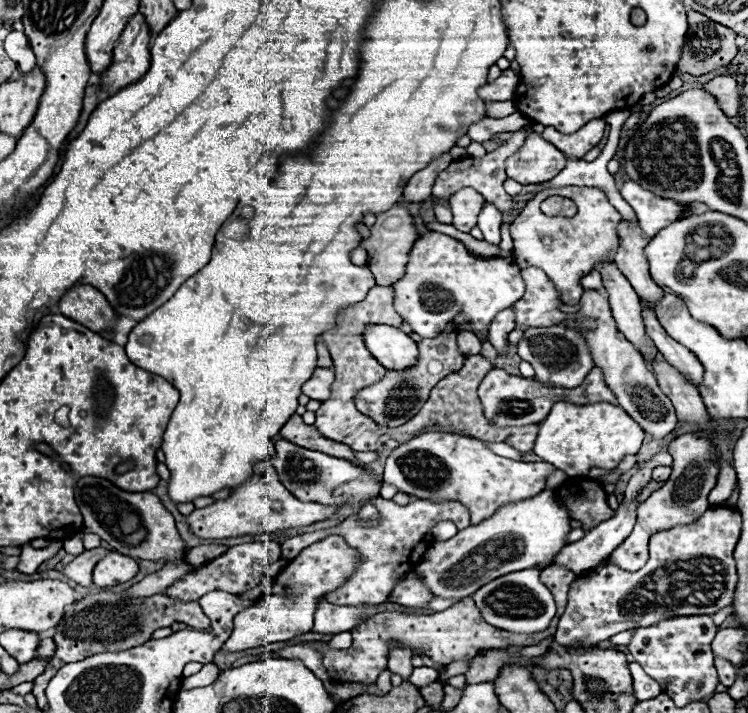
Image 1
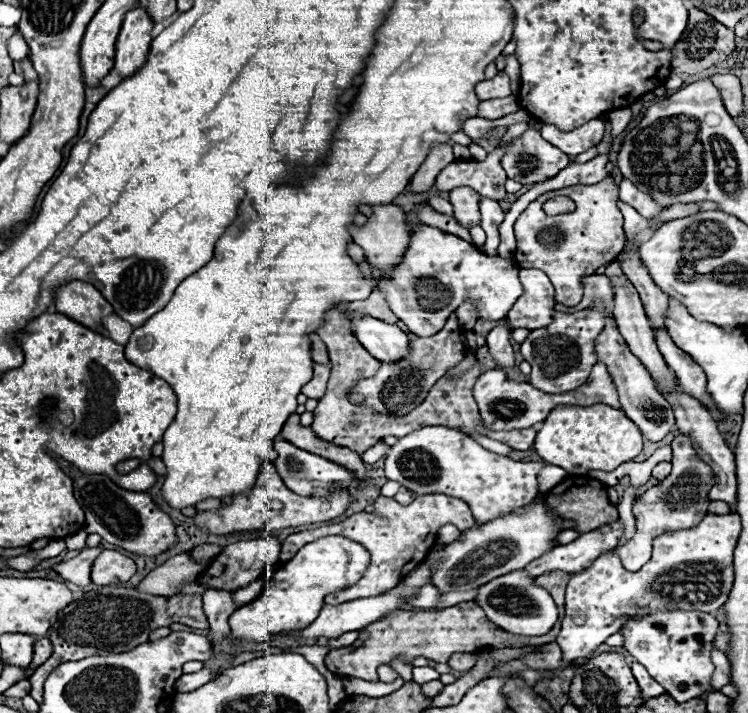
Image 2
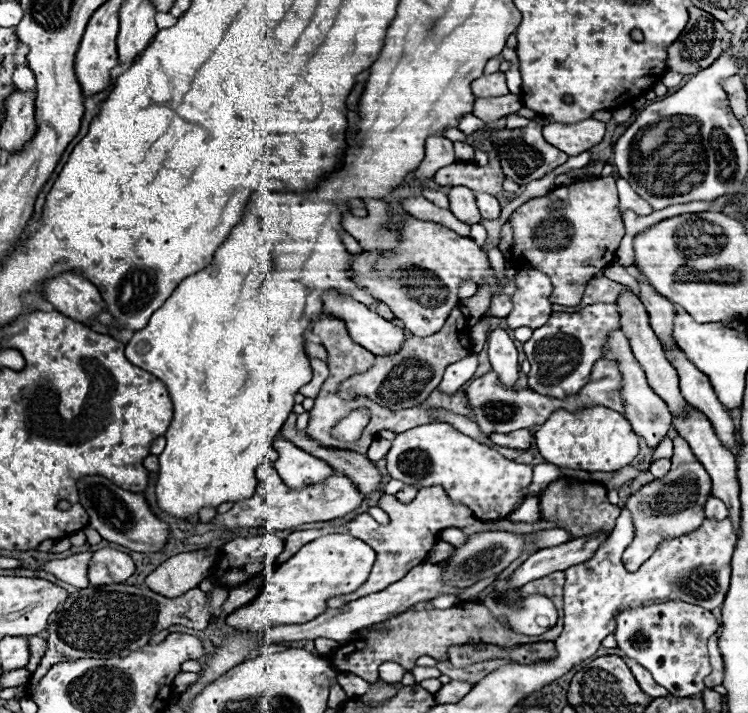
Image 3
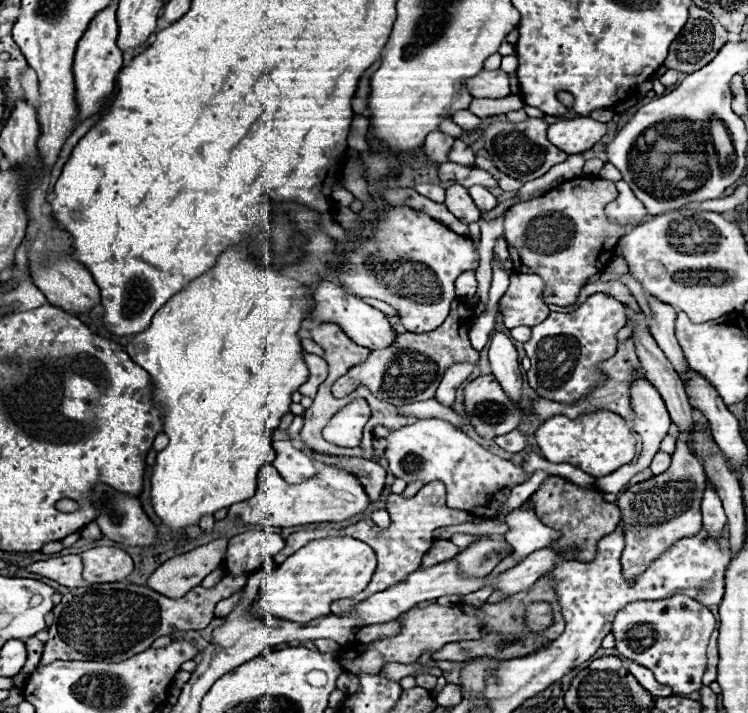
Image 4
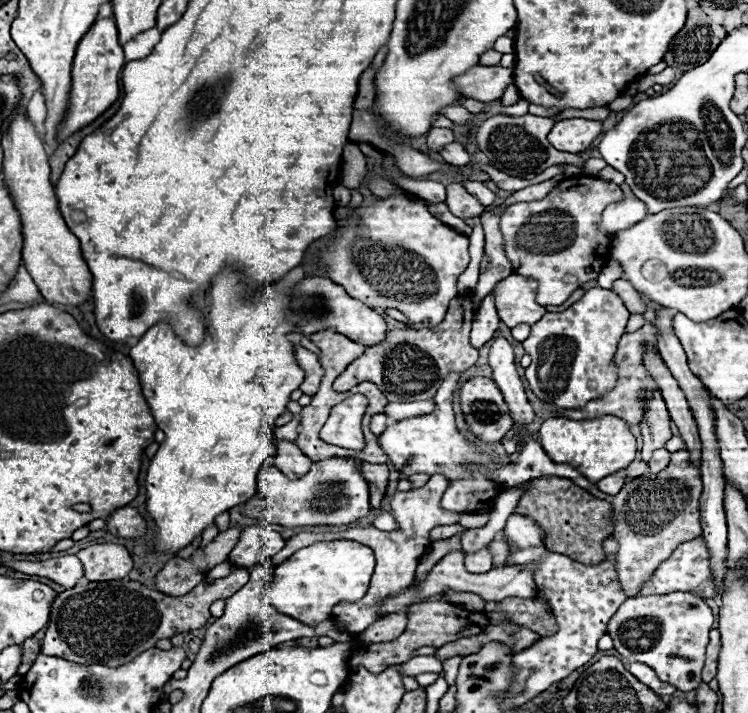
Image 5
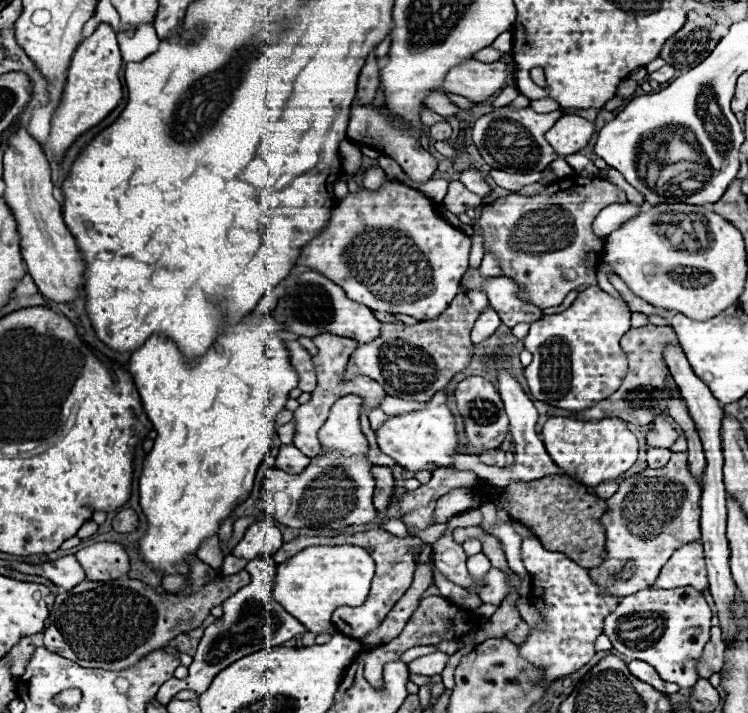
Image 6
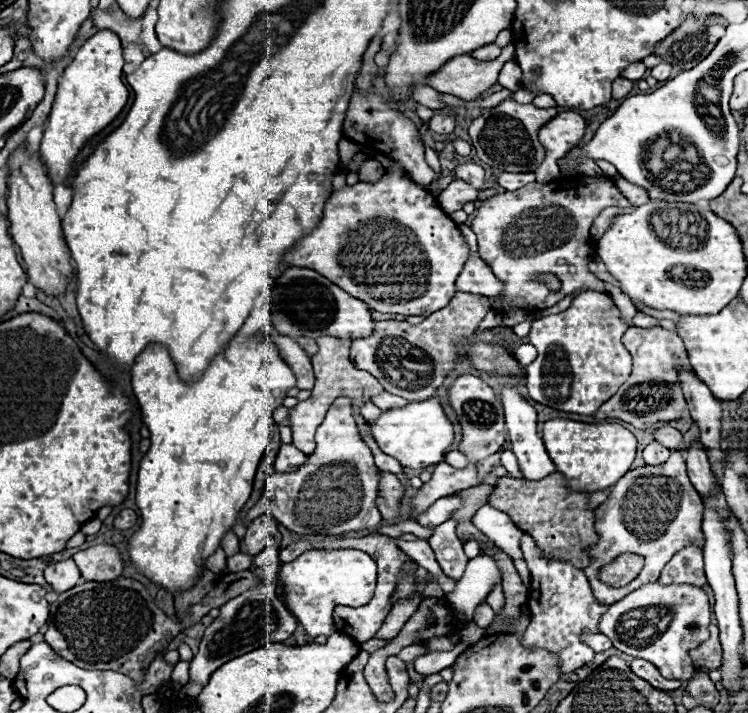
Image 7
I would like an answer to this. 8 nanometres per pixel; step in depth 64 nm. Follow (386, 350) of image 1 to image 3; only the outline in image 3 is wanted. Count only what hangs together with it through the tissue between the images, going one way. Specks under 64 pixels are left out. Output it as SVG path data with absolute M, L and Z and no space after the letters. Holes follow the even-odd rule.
M328 290L322 294L322 316L334 316L346 324L348 334L352 340L372 354L384 354L384 352L396 352L400 348L400 342L404 340L404 334L398 326L394 326L390 320L384 320L380 314L368 310L366 304L352 300L350 296L342 296L336 290Z

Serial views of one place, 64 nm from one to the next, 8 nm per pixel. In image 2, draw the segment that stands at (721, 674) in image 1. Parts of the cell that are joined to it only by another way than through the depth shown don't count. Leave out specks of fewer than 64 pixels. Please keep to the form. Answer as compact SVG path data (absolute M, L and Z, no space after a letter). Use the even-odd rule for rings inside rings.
M712 648L712 662L714 662L716 670L710 678L710 684L714 690L720 690L722 686L726 686L730 682L730 664L728 664L726 654L720 652L718 648Z

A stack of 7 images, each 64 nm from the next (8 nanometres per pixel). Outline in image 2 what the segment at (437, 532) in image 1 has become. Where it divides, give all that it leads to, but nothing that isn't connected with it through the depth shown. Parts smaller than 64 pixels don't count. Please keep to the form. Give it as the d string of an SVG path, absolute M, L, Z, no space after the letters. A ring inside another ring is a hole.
M446 524L446 526L442 526L440 532L438 532L438 542L440 542L440 544L450 544L450 542L458 540L460 534L462 534L462 532L460 532L454 524Z

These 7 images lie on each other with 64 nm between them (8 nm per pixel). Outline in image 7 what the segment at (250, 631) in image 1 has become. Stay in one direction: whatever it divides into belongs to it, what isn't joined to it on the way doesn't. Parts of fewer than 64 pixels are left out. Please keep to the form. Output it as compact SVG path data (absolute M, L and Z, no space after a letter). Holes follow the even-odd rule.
M308 550L280 570L282 592L288 608L304 626L310 638L336 632L332 612L336 606L362 606L374 596L376 562L362 550Z

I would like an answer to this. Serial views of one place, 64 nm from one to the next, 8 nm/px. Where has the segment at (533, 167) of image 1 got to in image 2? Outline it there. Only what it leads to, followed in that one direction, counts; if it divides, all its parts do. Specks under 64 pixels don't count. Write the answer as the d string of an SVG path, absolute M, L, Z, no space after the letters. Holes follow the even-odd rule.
M532 126L520 138L510 140L502 156L502 166L508 178L518 180L520 184L544 182L556 176L568 164L570 158L542 140L540 132Z

